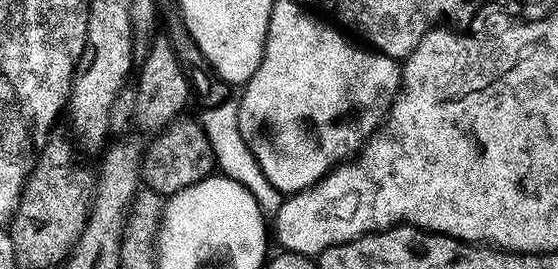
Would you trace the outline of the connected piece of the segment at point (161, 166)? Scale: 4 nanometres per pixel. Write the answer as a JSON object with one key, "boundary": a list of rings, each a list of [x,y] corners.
{"boundary":[[[175,119],[164,131],[152,140],[144,154],[142,180],[147,187],[167,198],[191,184],[213,175],[214,157],[212,147],[199,119]]]}

